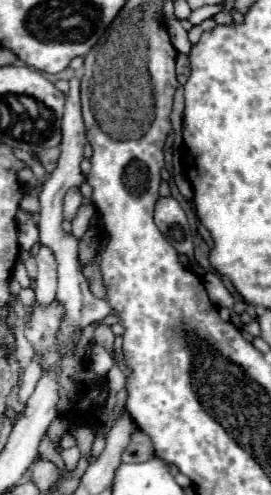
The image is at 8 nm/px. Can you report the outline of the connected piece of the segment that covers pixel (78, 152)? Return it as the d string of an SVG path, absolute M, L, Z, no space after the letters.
M74 76L70 78L70 92L68 92L68 98L66 98L66 112L64 112L64 118L62 118L62 154L60 154L60 160L58 160L58 166L56 170L50 174L50 178L46 180L44 184L44 190L40 194L40 204L42 204L42 210L40 210L40 244L52 248L52 252L56 254L56 260L58 260L58 300L66 306L66 316L62 320L62 334L60 334L60 340L62 340L62 346L74 346L74 332L88 326L88 324L94 324L94 322L100 322L104 320L106 316L114 314L114 308L106 302L106 300L100 300L100 298L94 298L94 294L90 292L88 288L88 282L82 274L82 264L78 260L78 240L72 236L72 234L66 234L62 230L62 200L64 200L64 194L74 188L74 186L80 186L82 182L86 182L86 176L82 174L80 170L80 162L84 158L84 146L86 146L86 130L84 130L84 122L82 122L82 112L80 112L80 80Z

